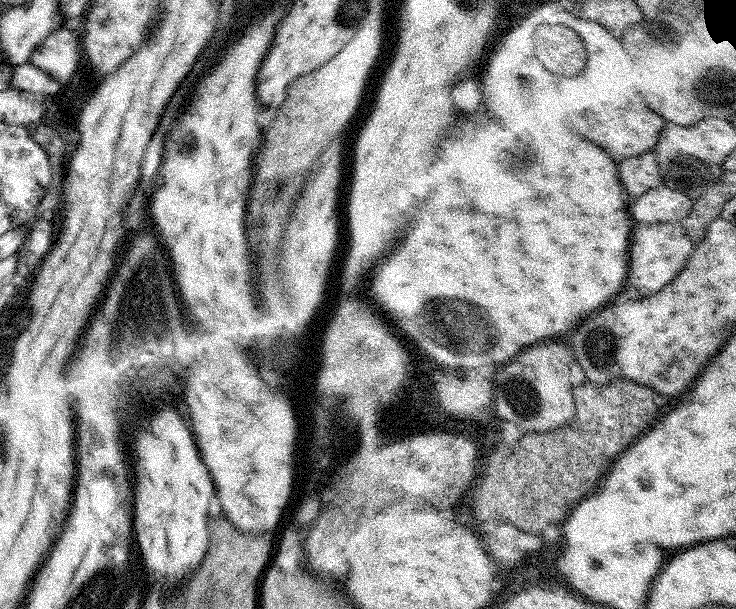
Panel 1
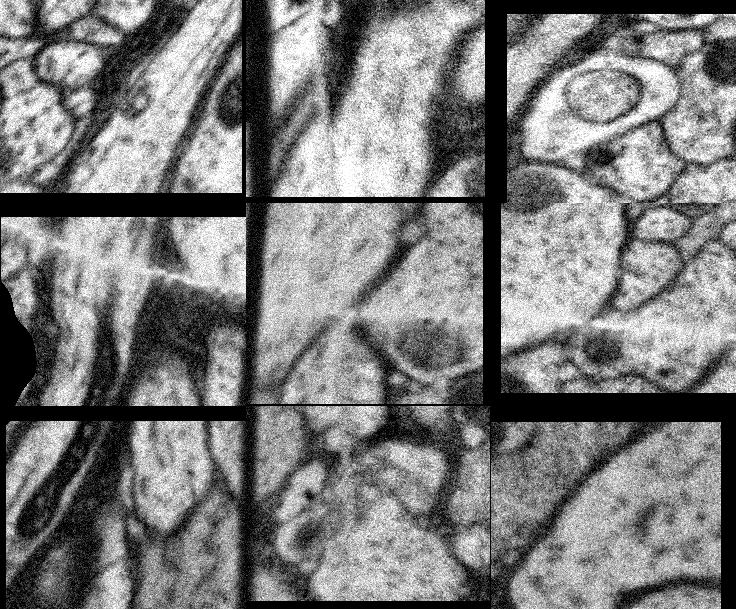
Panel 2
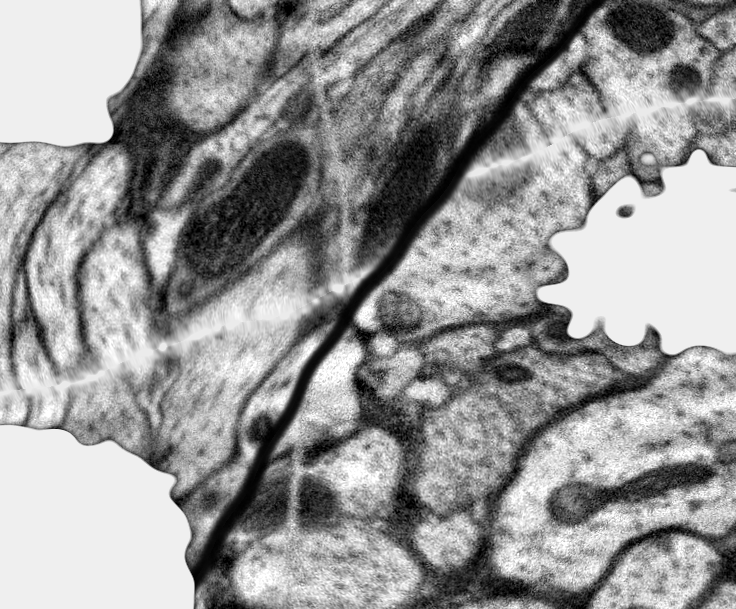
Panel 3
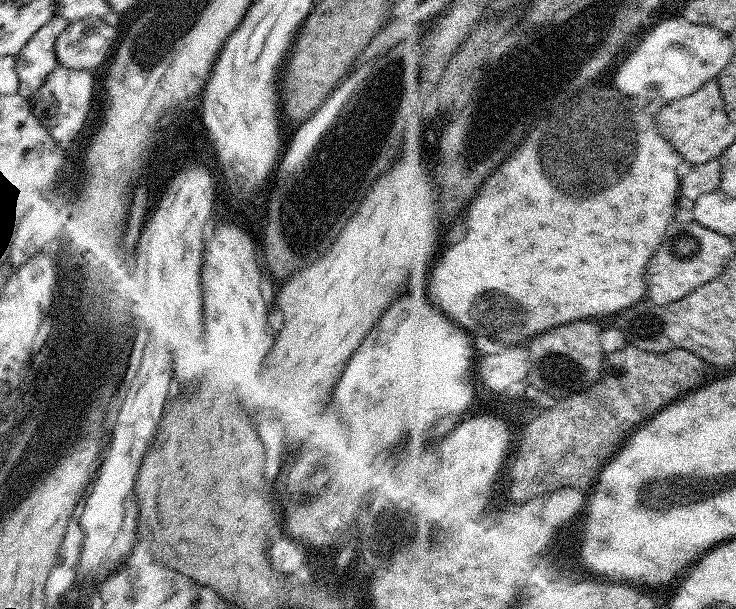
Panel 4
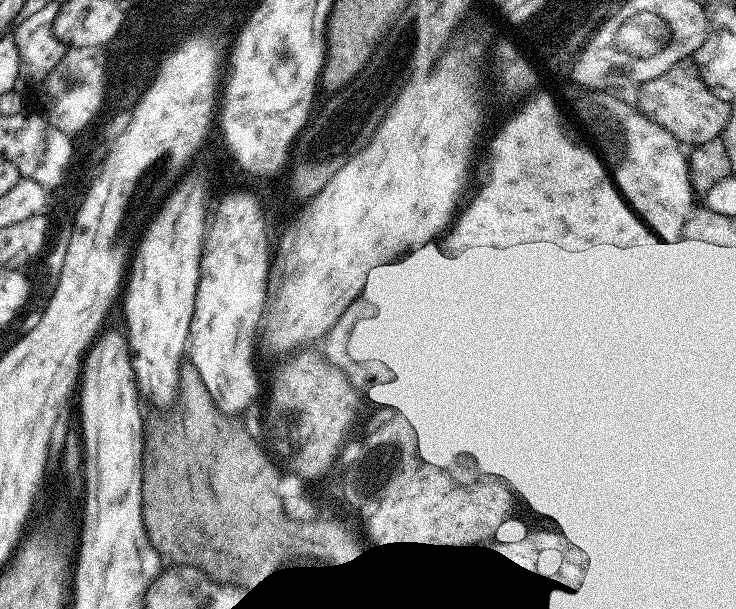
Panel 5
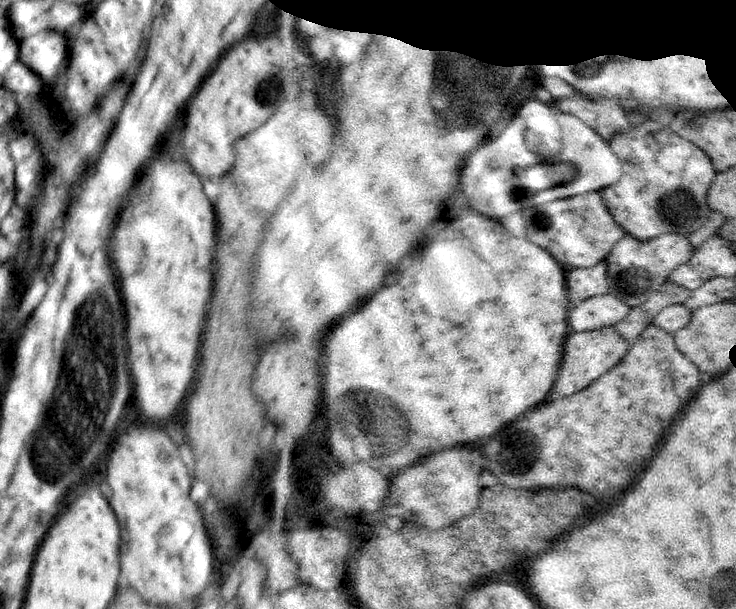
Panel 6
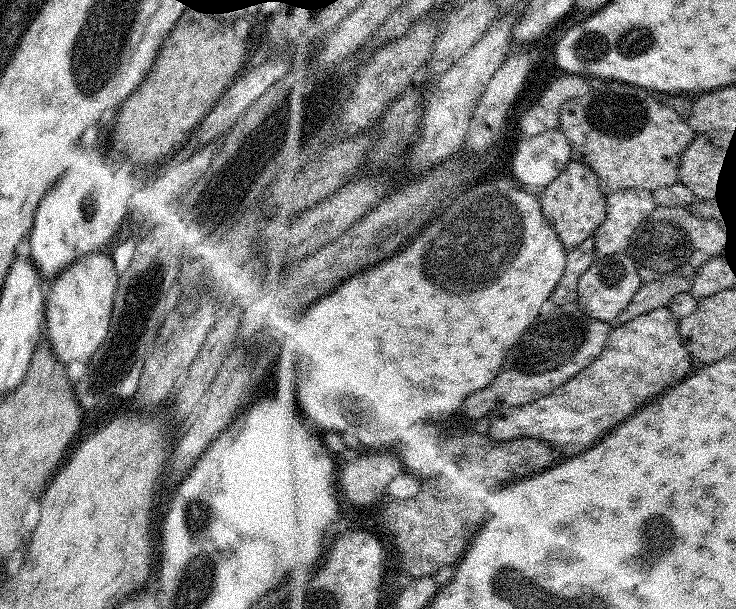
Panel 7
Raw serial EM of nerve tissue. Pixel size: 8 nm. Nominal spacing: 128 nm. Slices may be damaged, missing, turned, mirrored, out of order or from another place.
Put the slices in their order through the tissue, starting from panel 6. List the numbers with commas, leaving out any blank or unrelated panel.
6, 1, 2, 5, 4, 3, 7

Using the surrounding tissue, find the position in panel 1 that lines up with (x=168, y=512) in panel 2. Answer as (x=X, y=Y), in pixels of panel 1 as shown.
(x=169, y=508)

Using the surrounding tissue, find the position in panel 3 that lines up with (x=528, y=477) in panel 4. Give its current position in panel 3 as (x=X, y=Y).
(x=437, y=499)

